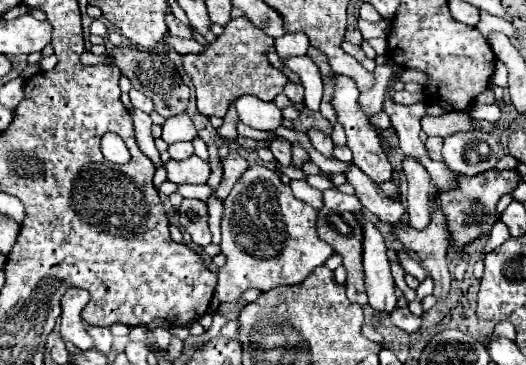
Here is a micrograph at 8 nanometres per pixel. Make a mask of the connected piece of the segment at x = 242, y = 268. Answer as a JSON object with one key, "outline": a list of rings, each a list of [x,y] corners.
{"outline":[[[250,166],[240,180],[234,184],[228,198],[222,202],[222,254],[226,256],[226,264],[218,270],[218,284],[216,296],[222,302],[234,302],[240,294],[248,288],[256,288],[260,292],[278,288],[278,286],[292,286],[304,282],[316,266],[322,266],[332,254],[334,248],[318,238],[316,232],[316,216],[318,210],[310,204],[294,198],[288,184],[280,180],[280,174],[266,168],[266,166]]]}

